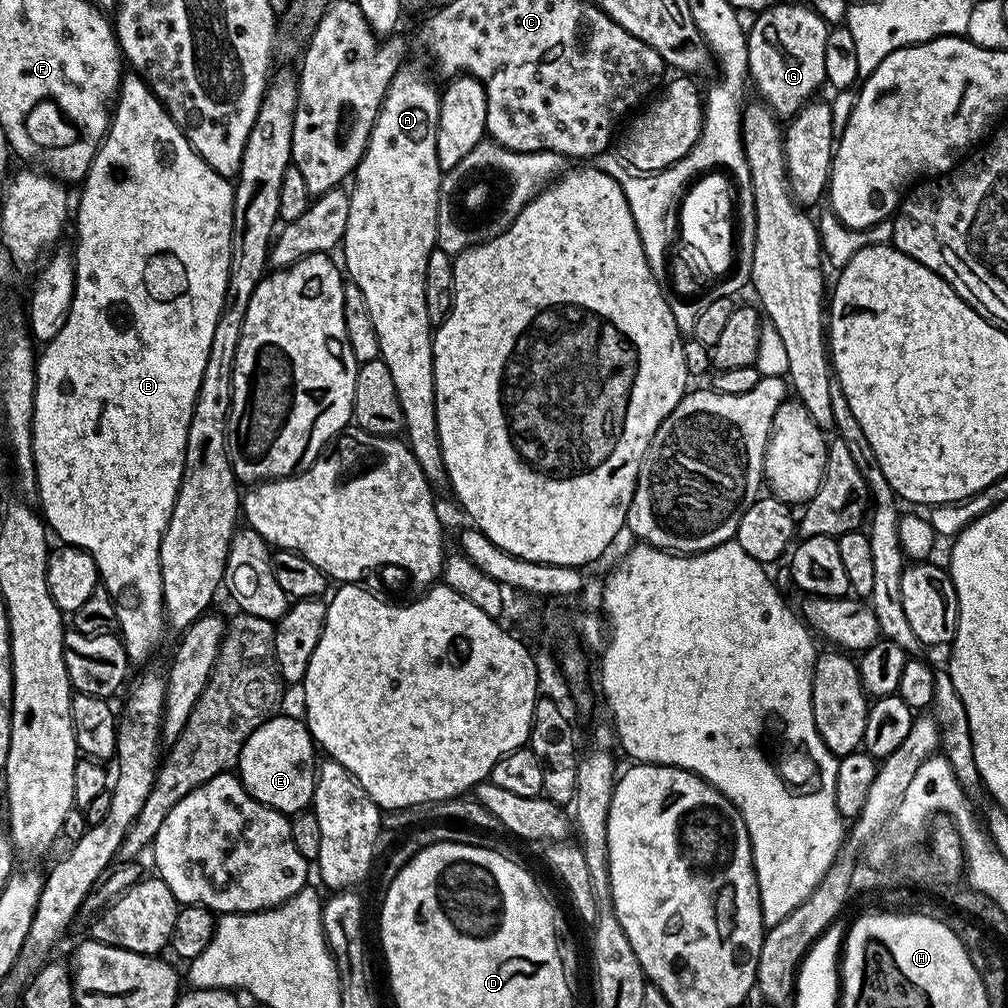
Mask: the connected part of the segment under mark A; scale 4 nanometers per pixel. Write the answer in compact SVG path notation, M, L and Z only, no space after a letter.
M407 70L397 73L384 96L384 103L380 106L380 112L376 115L376 125L372 127L372 133L368 139L368 145L364 156L360 159L360 165L356 167L354 181L356 185L350 188L348 201L350 202L350 218L346 222L346 234L342 241L342 268L347 279L362 290L362 298L366 298L366 306L370 306L370 318L374 318L374 330L378 330L378 346L380 347L380 359L390 366L390 375L394 378L394 390L398 390L398 402L402 402L402 414L404 415L404 427L406 429L406 443L412 449L414 458L418 458L418 466L426 474L428 483L439 486L445 483L444 459L440 457L440 439L438 438L438 418L436 417L436 395L434 394L434 366L432 365L432 337L434 326L428 321L426 314L426 262L430 254L437 247L436 223L439 214L439 186L442 169L438 162L438 118L440 117L441 93L420 74L412 74Z

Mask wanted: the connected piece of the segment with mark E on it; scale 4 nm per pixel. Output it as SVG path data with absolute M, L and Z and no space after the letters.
M272 714L258 725L243 742L238 761L238 775L244 789L258 802L285 814L305 811L312 803L316 785L317 745L304 720Z

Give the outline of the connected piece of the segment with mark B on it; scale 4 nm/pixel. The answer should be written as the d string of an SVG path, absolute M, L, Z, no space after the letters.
M128 74L120 81L120 94L116 98L112 109L112 122L108 126L108 132L104 135L104 141L100 143L100 149L96 151L96 157L92 159L90 170L82 181L84 189L80 192L80 205L74 208L74 224L76 220L76 248L74 247L74 267L76 269L76 281L72 291L72 305L68 311L66 322L54 338L43 345L36 362L36 389L34 390L34 410L32 411L32 453L34 454L34 466L36 467L36 492L40 496L40 508L42 519L49 529L54 533L57 541L74 548L85 548L94 558L96 568L100 571L99 583L110 594L110 598L116 607L116 622L118 635L124 641L124 649L129 661L144 660L160 644L160 639L166 633L166 621L164 619L164 595L162 594L162 570L160 569L160 547L166 526L170 522L170 514L174 510L176 495L180 489L180 479L184 473L184 455L186 454L186 434L190 430L190 418L194 414L194 402L198 398L198 386L202 386L202 370L206 370L206 358L210 358L210 342L214 342L214 326L218 326L218 314L222 310L222 302L226 298L226 282L230 274L230 238L232 237L232 215L234 214L234 184L231 179L214 171L201 156L190 146L190 142L182 134L182 130L170 118L170 114L164 108L164 103L156 97L143 76L139 74Z

